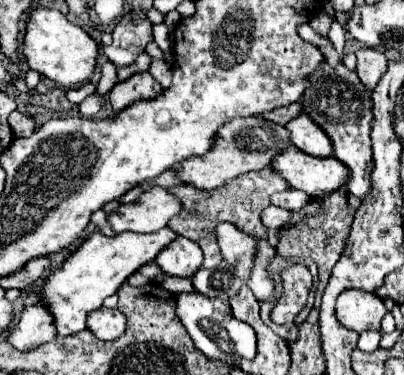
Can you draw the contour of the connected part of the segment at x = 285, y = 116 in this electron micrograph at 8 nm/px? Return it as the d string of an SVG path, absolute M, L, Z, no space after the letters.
M288 104L288 106L284 106L284 108L276 108L274 112L264 112L264 114L260 114L264 120L272 120L272 122L276 122L276 124L288 124L292 118L296 118L296 116L300 116L300 104Z

